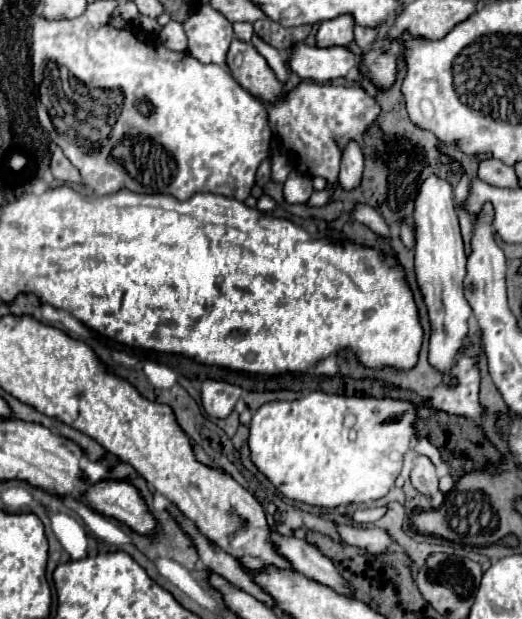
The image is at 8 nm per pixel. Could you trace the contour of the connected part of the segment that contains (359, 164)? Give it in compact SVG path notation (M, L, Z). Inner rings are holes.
M347 142L347 146L341 150L341 170L339 170L339 182L343 188L351 190L359 186L363 174L363 152L359 142Z

